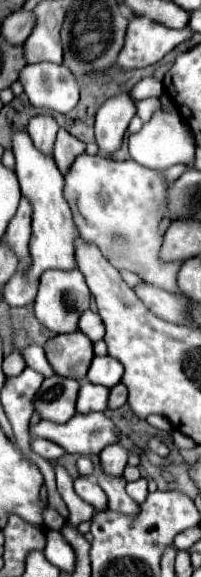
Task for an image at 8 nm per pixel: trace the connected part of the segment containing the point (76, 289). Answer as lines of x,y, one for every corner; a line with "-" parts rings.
72,268
72,270
46,270
40,276
34,312
36,312
38,322
42,326
46,326
48,330
52,330
54,334
74,332
78,318
88,308
88,304
90,304
90,290
84,282
84,276
76,268

